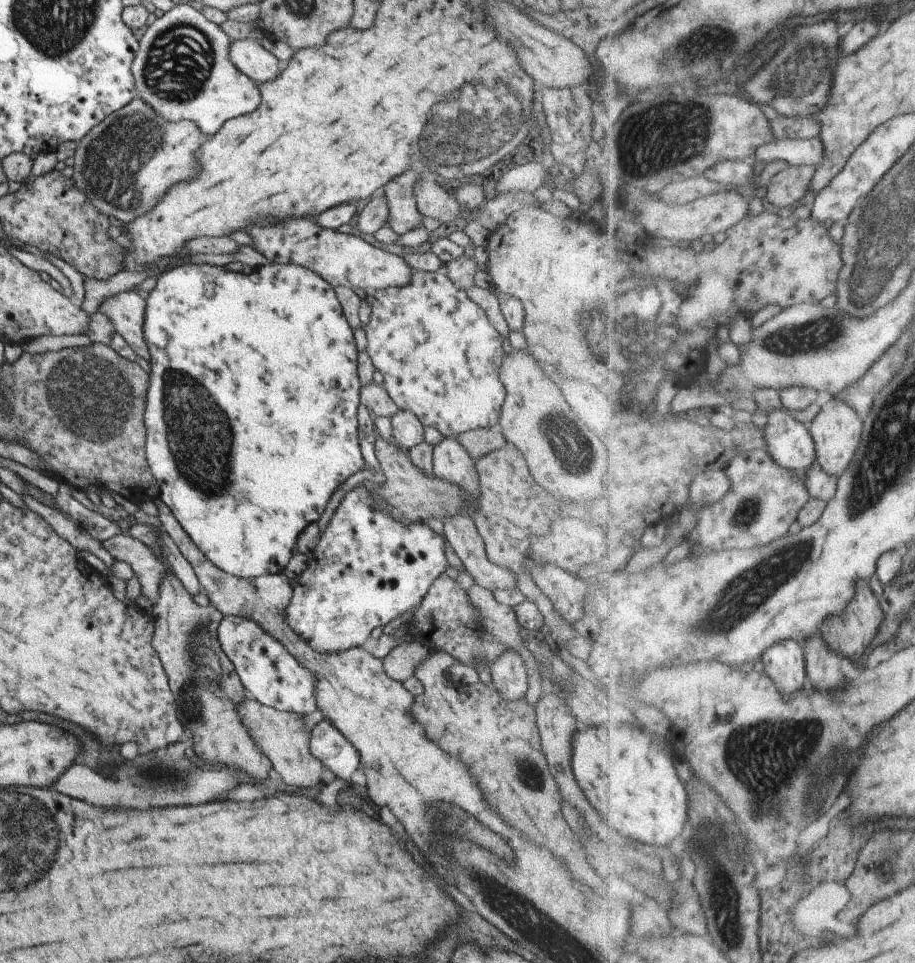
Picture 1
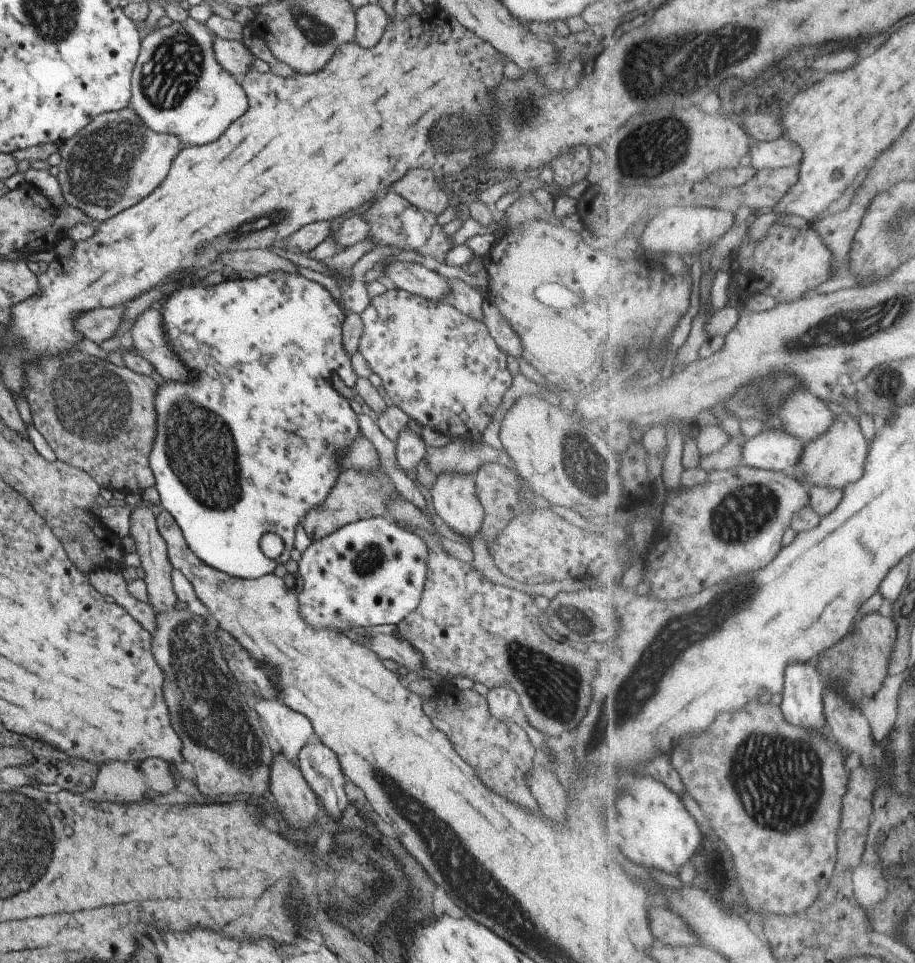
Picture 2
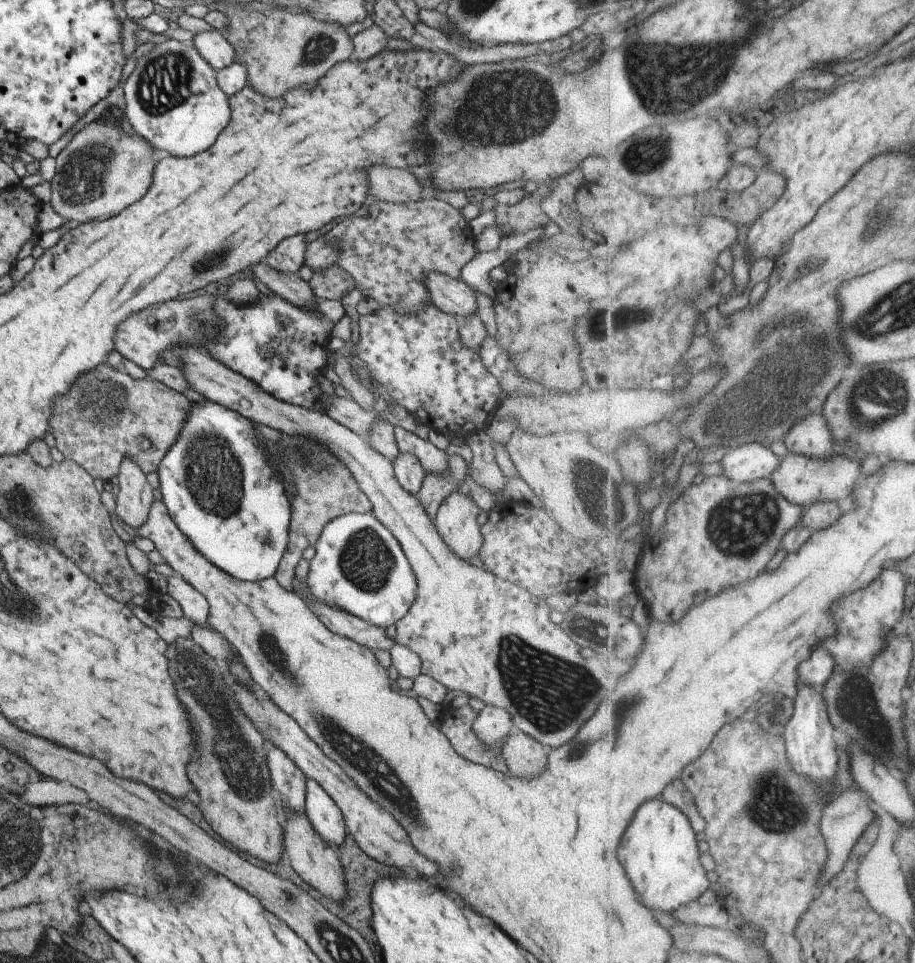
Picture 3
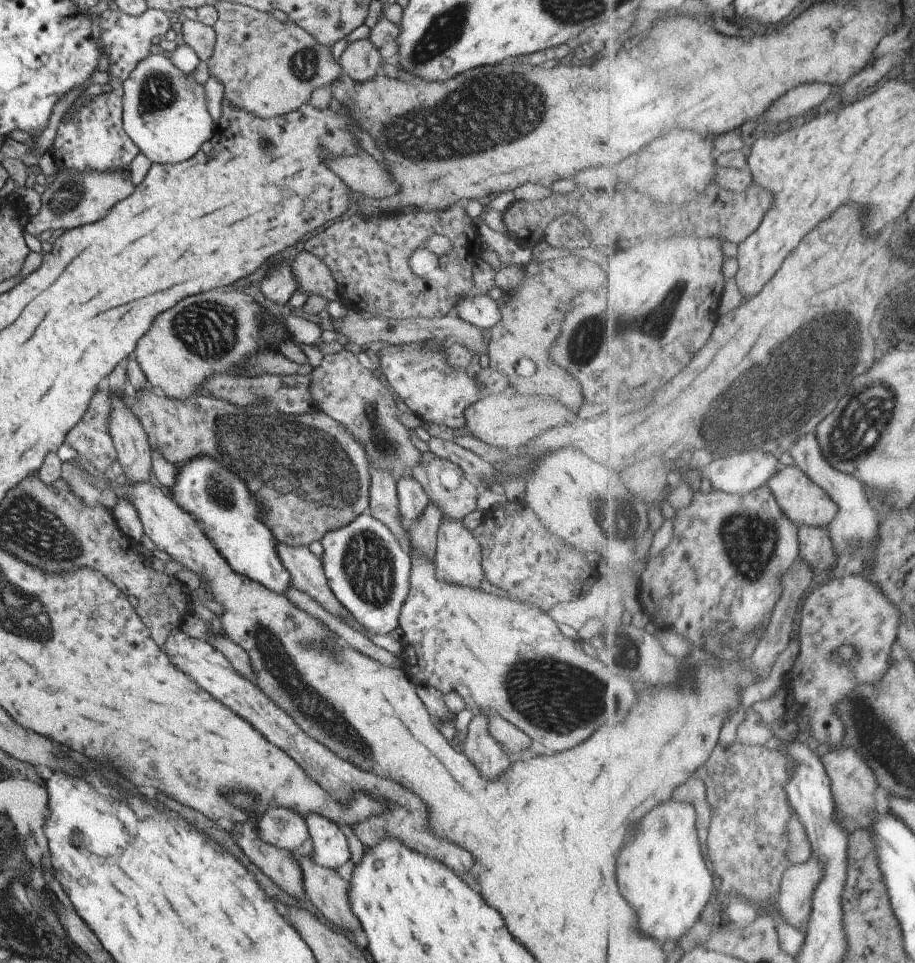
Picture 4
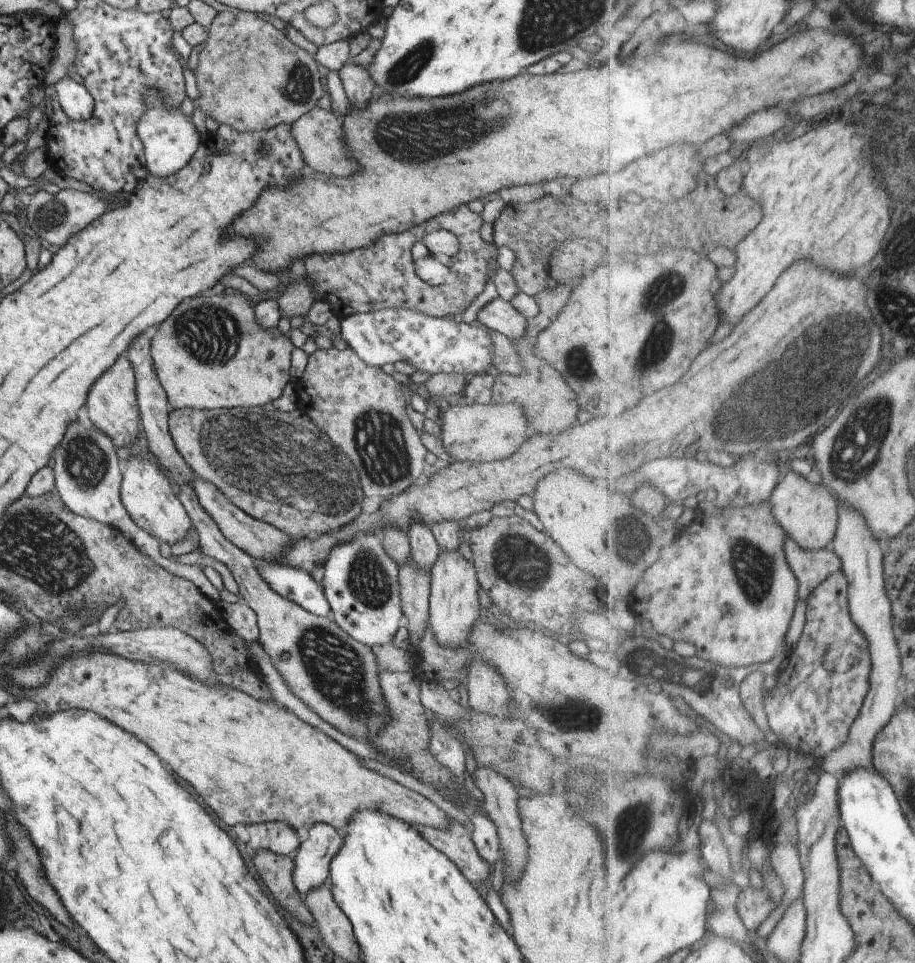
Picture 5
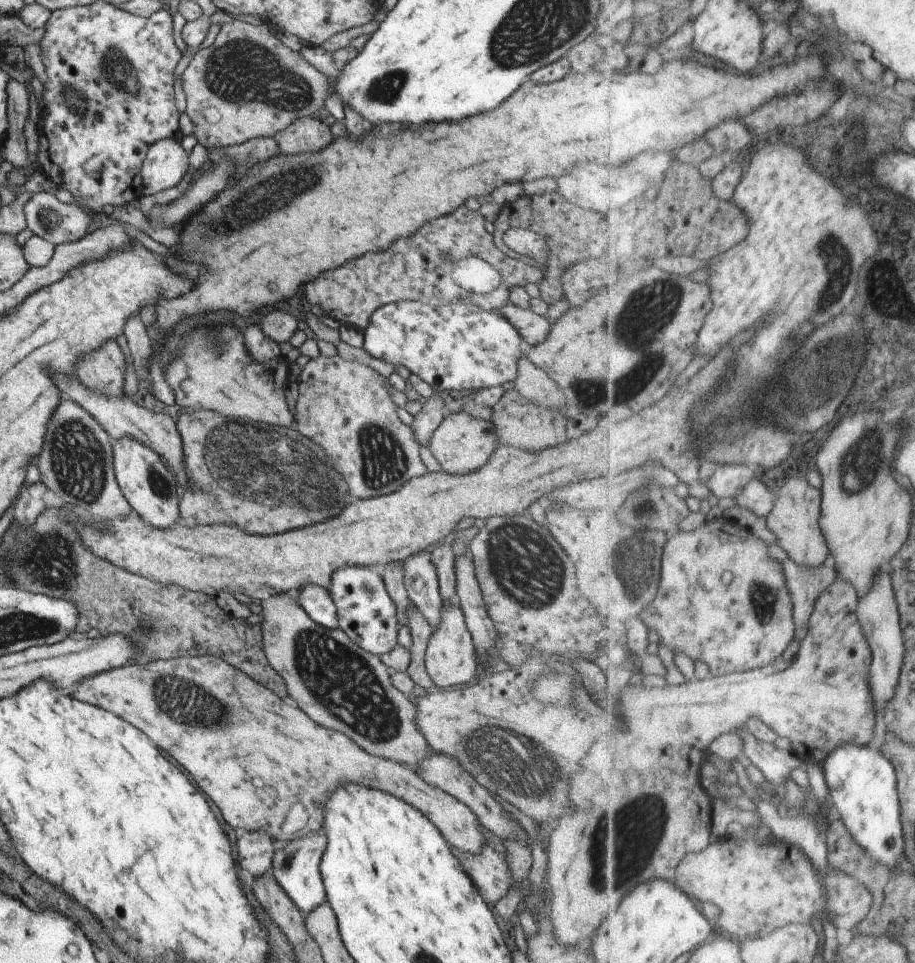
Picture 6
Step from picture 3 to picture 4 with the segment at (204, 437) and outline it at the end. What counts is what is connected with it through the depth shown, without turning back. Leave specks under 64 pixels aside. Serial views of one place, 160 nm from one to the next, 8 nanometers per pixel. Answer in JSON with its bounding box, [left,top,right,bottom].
[168,455,291,596]

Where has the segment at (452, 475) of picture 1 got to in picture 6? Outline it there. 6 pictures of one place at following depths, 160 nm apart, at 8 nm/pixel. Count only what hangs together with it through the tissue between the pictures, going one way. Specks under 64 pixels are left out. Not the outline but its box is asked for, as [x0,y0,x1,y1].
[424,599,477,688]

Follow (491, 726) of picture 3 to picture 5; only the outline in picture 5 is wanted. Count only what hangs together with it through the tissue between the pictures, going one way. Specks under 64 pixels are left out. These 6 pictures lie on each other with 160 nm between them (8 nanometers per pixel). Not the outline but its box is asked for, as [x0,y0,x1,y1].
[473,765,525,880]

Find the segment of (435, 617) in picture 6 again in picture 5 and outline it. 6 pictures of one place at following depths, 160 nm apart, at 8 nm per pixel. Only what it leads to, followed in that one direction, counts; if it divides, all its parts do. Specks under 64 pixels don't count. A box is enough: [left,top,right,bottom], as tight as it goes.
[406,519,439,572]

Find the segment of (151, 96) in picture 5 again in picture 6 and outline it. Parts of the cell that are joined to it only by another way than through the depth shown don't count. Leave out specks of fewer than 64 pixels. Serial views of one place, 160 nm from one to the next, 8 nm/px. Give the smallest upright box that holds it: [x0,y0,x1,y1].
[137,138,187,195]

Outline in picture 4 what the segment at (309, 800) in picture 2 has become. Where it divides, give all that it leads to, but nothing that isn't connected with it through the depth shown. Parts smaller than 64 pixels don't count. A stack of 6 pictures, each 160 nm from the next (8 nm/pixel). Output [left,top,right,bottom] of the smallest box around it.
[298,853,359,932]

